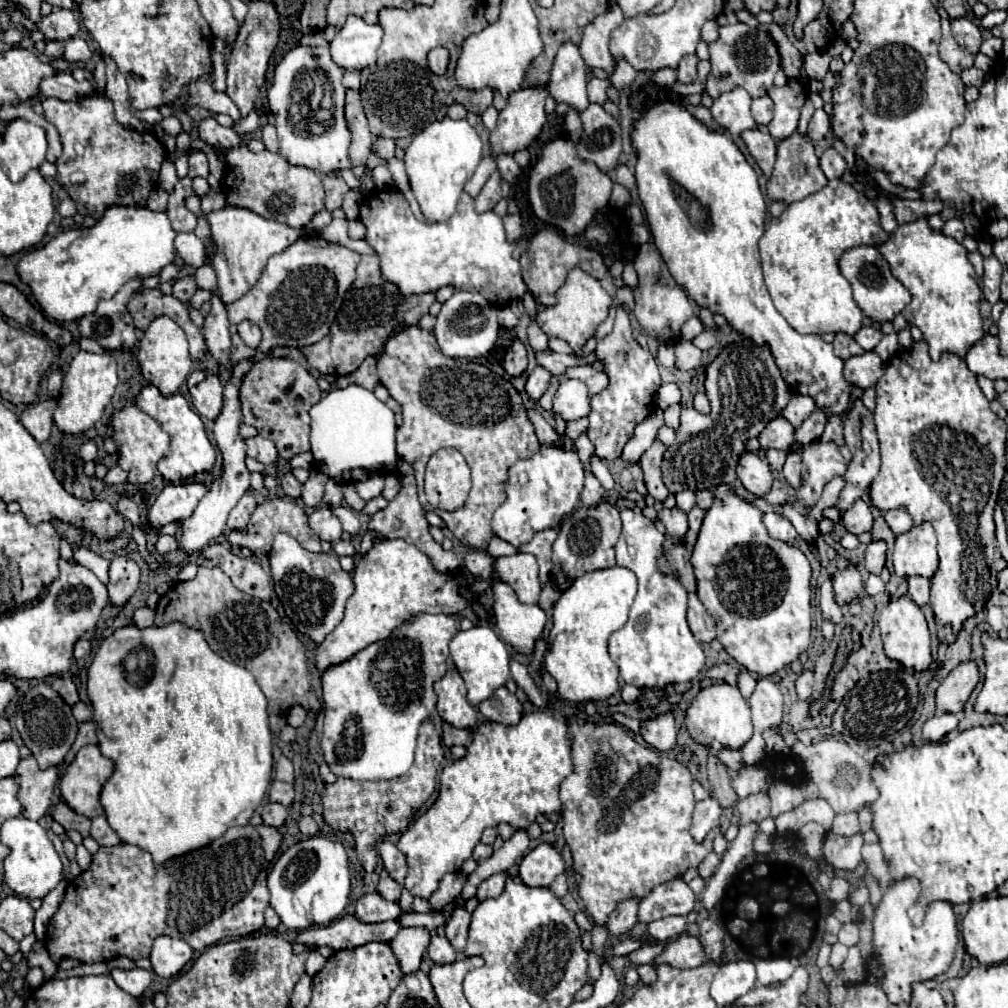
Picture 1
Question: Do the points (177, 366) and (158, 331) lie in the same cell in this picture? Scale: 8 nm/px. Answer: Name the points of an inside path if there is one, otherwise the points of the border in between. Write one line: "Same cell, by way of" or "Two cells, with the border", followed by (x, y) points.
Same cell, by way of (165, 349)

